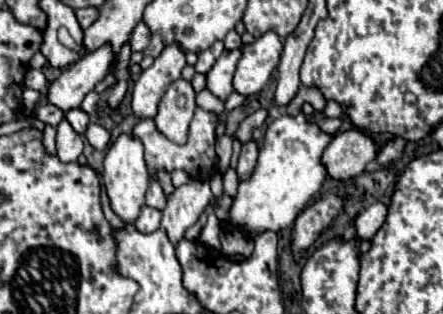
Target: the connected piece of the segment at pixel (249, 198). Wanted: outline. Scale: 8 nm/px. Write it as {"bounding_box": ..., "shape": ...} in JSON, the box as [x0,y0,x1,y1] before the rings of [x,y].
{"bounding_box":[230,114,332,234],"shape":[[[282,114],[276,118],[260,142],[260,156],[254,172],[238,184],[238,194],[230,206],[230,222],[246,234],[260,234],[266,230],[278,232],[288,228],[322,188],[326,170],[320,156],[330,140],[332,136],[324,134],[314,120],[308,122],[304,114]]]}

